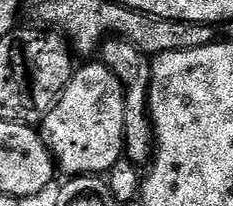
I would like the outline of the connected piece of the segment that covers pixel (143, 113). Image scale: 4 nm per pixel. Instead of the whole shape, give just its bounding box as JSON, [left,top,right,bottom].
[97,36,155,167]

